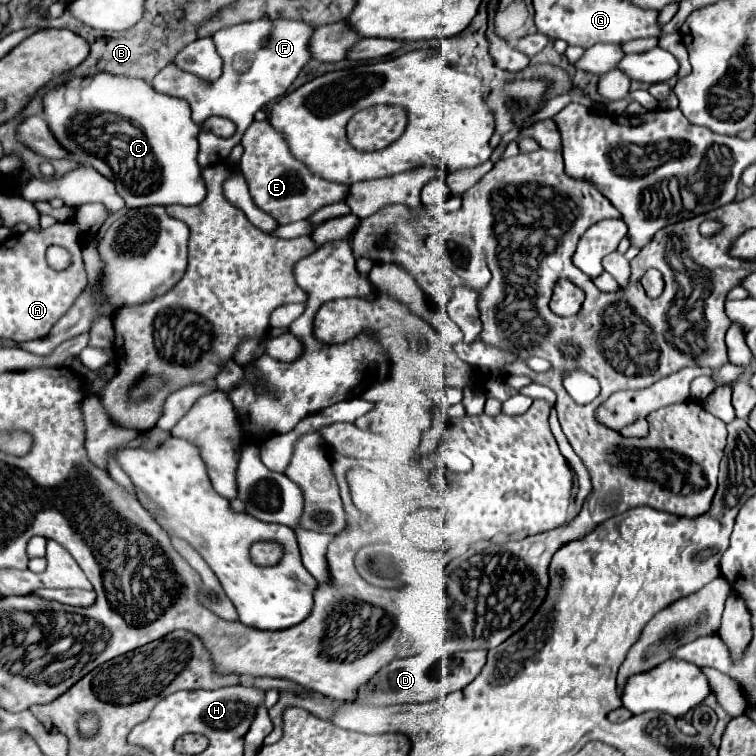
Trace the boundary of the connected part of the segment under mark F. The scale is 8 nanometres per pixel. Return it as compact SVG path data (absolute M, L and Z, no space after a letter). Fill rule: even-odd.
M254 20L244 22L238 26L222 28L212 38L218 40L218 54L224 62L224 72L214 84L204 84L196 76L182 72L176 64L168 64L164 70L160 70L152 86L160 94L184 98L192 108L192 120L196 124L202 124L206 118L218 114L236 124L236 134L230 138L220 138L212 132L200 132L200 152L198 152L198 164L202 168L224 162L230 154L230 150L240 144L240 138L244 130L252 124L254 114L266 106L268 102L284 96L288 86L296 80L302 66L310 60L308 54L308 38L312 34L312 26L306 22L296 20Z

